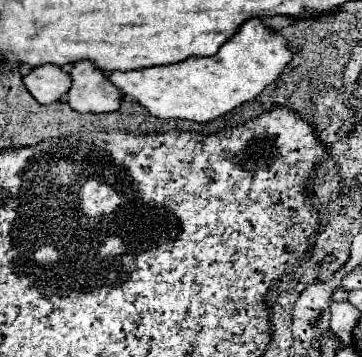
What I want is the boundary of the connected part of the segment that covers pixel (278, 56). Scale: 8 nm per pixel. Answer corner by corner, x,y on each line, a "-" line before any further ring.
251,19
241,25
239,33
229,39
215,55
201,59
187,59
175,65
149,67
129,73
111,73
111,83
121,89
123,95
137,99
151,115
159,119
191,119
211,121
231,109
255,99
267,85
271,85
293,59
287,39
269,29
261,19

